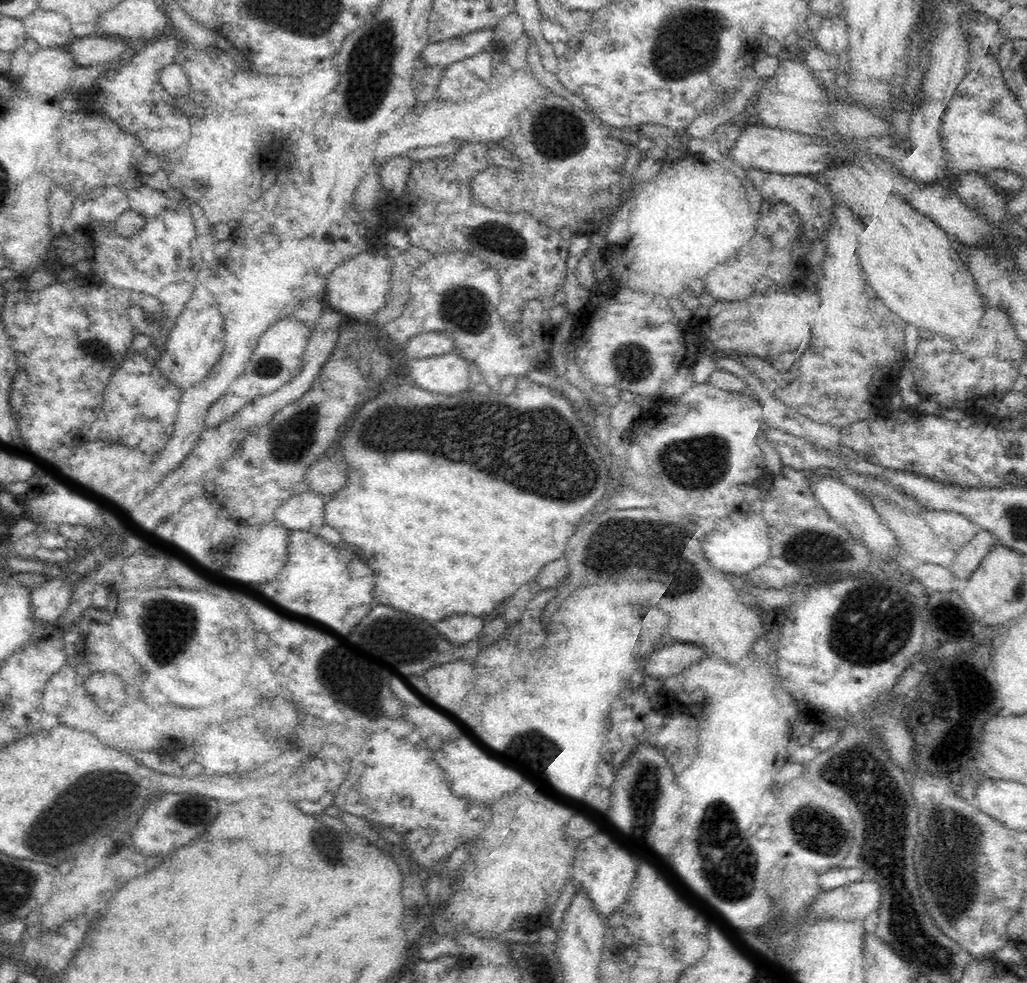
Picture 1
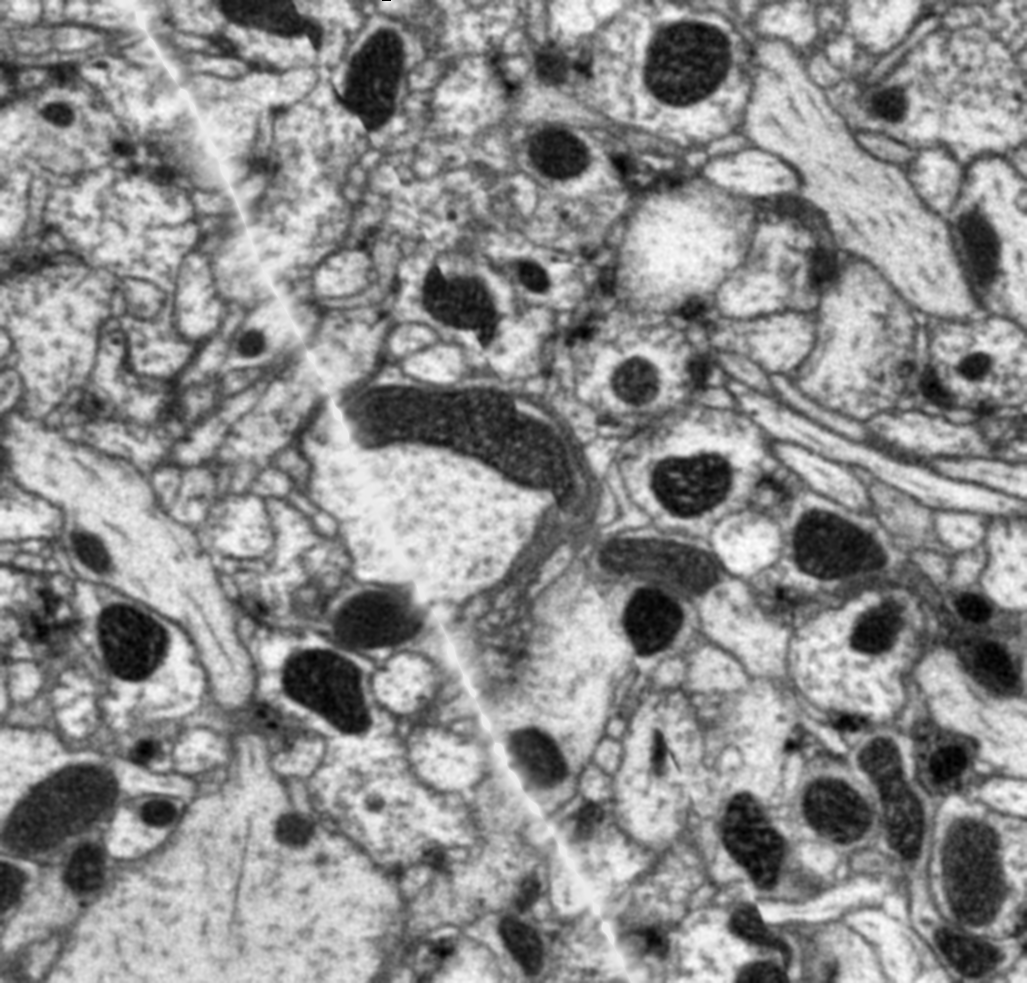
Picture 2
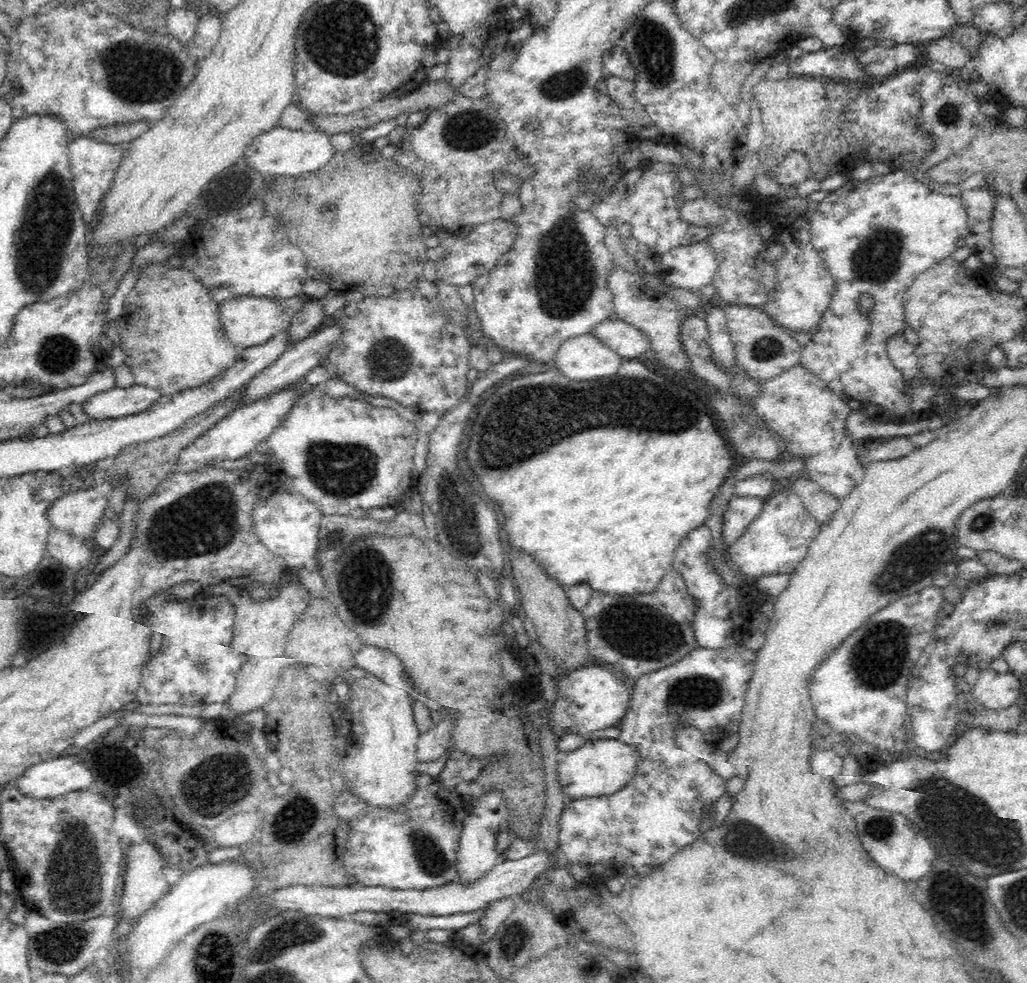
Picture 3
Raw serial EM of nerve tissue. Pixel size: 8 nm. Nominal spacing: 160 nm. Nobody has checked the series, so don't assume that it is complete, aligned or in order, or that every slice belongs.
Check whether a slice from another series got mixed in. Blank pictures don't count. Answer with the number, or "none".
none

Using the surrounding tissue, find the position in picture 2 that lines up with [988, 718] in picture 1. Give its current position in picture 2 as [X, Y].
[1008, 719]

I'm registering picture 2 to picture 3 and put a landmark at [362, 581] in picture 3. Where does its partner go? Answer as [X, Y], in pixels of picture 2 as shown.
[663, 600]

